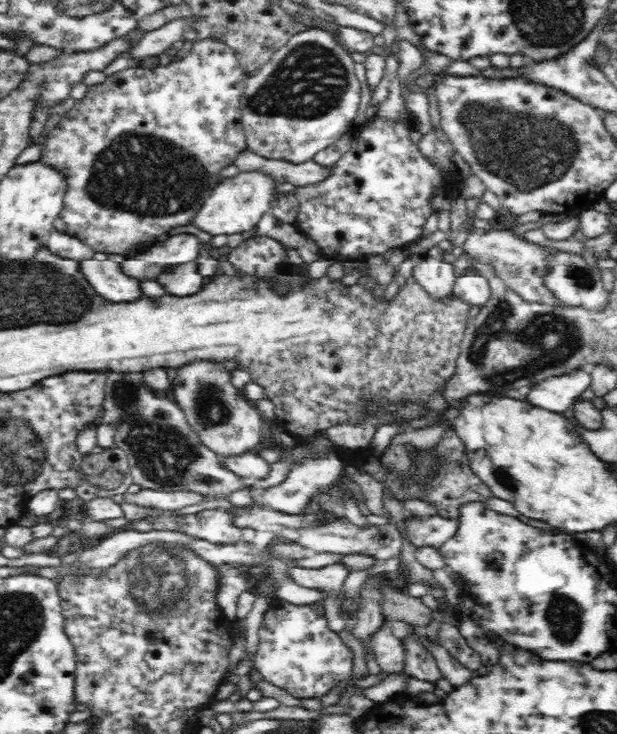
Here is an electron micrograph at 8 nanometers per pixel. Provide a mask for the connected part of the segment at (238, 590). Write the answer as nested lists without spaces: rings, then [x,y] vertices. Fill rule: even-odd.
[[[221,565],[217,568],[220,572],[219,586],[216,590],[216,604],[223,610],[227,618],[236,619],[237,600],[242,592],[246,591],[246,581],[238,575],[238,567],[236,565]]]

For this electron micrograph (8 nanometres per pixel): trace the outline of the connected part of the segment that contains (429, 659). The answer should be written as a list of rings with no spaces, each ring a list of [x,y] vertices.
[[[407,635],[401,640],[405,649],[404,673],[420,681],[432,683],[442,680],[442,678],[446,679],[446,676],[442,675],[435,659],[422,647],[422,644],[414,635]]]

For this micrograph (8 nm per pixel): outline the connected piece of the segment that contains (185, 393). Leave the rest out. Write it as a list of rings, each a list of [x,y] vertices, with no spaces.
[[[200,358],[172,370],[172,388],[169,389],[184,413],[186,424],[198,434],[200,444],[219,457],[255,451],[260,447],[262,430],[266,426],[254,403],[242,395],[243,389],[232,386],[230,374],[221,362]]]

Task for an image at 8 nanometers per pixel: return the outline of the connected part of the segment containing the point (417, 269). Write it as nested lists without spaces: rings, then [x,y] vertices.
[[[426,255],[420,257],[420,262],[414,266],[412,275],[432,295],[432,299],[442,299],[453,294],[453,286],[457,276],[455,275],[455,266],[451,262],[444,263],[442,260]]]

